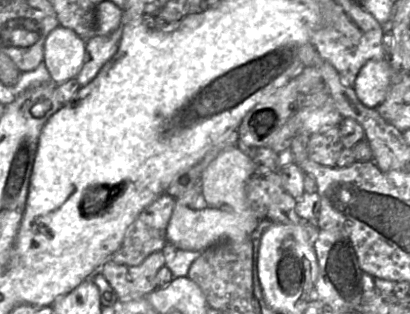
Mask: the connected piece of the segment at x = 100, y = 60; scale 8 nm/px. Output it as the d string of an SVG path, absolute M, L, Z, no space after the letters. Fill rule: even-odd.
M96 34L85 46L83 65L76 77L80 87L90 83L102 67L116 54L119 43L109 35Z

